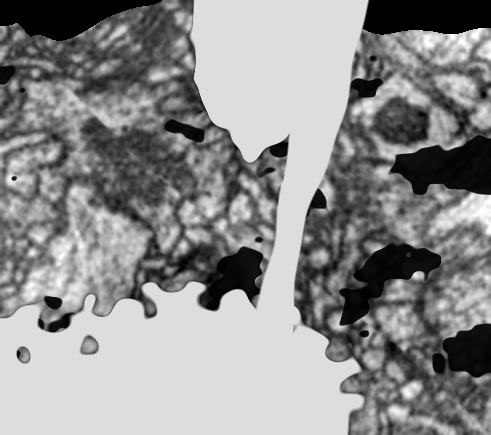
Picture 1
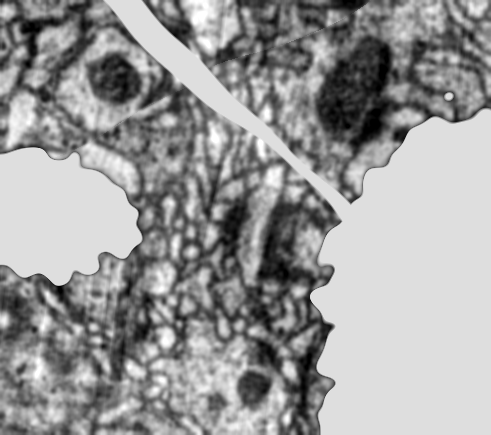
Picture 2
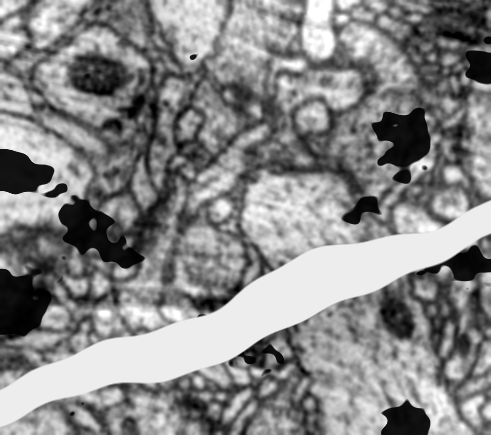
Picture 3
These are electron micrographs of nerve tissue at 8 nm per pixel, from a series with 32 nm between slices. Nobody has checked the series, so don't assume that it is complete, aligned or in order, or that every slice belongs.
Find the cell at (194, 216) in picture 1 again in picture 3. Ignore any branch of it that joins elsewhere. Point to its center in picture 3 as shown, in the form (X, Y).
(220, 210)

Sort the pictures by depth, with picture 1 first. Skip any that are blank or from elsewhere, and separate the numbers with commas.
1, 2, 3

